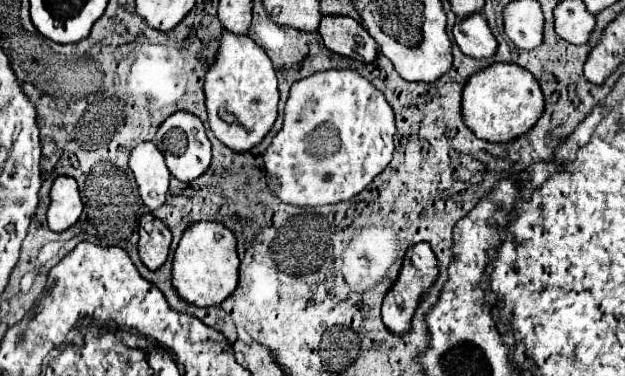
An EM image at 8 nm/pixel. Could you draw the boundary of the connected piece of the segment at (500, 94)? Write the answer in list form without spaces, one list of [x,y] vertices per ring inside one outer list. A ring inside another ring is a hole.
[[[495,62],[467,78],[461,94],[463,124],[481,140],[509,142],[529,130],[543,114],[543,94],[537,80],[517,64]]]

